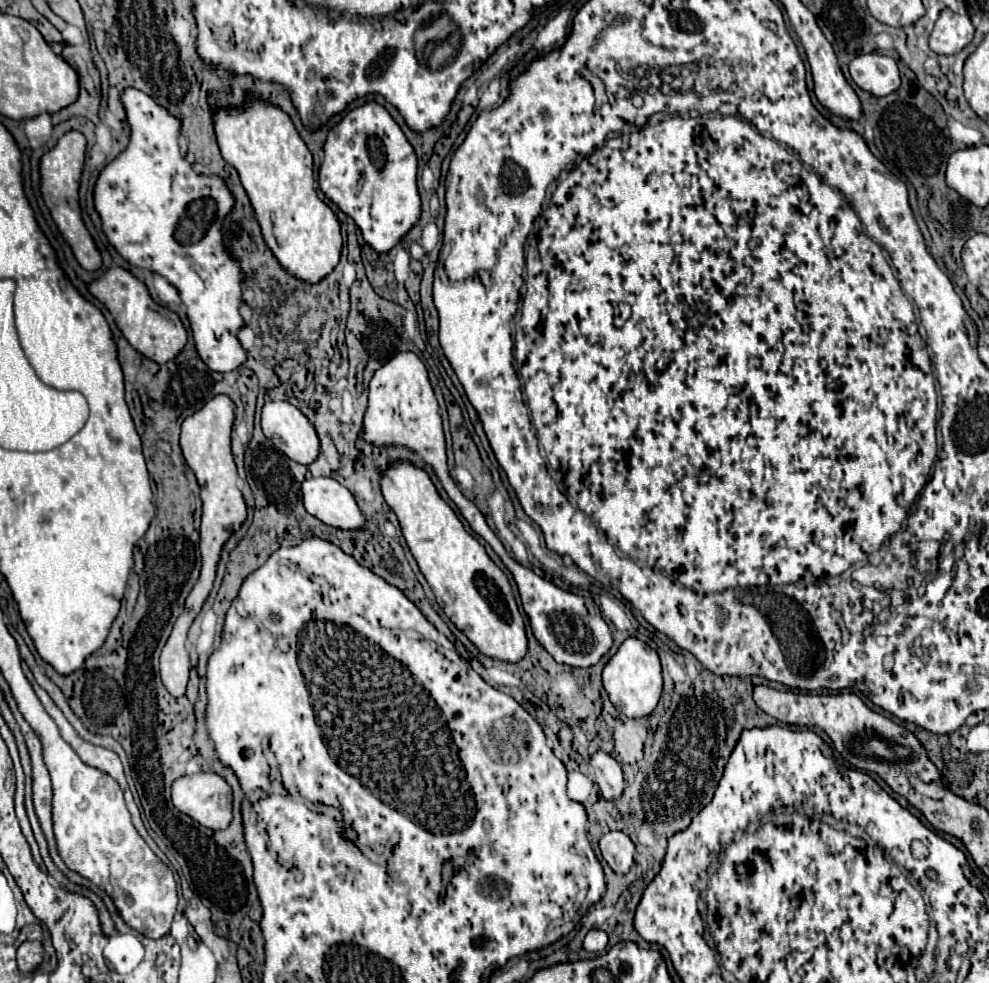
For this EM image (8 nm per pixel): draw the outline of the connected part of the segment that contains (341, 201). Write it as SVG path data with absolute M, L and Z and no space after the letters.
M367 102L335 124L325 140L319 188L361 228L365 242L377 252L391 250L419 220L417 154L385 106Z

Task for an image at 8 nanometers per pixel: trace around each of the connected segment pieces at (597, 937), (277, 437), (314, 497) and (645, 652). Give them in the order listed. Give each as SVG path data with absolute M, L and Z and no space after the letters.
M589 930L583 942L583 948L587 952L601 952L607 948L607 934L603 930Z
M267 402L261 412L263 434L297 464L313 464L321 452L321 440L313 422L289 402Z
M309 478L303 482L303 504L323 524L341 530L363 530L365 516L355 496L333 478Z
M627 638L619 646L619 650L611 656L611 660L603 668L603 686L609 694L613 706L629 718L641 718L651 714L659 702L659 694L663 688L661 664L659 656L653 648L649 648L639 638Z

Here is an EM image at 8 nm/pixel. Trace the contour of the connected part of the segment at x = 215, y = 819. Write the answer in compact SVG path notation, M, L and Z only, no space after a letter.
M199 772L199 774L177 778L171 788L171 800L183 814L191 816L195 822L199 822L201 826L207 826L211 830L223 830L233 820L231 786L217 772Z

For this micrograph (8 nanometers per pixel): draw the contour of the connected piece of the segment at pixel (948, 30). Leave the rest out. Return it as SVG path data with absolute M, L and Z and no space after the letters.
M945 8L931 32L929 48L935 54L957 54L973 40L973 24L969 16L955 14L953 10Z

